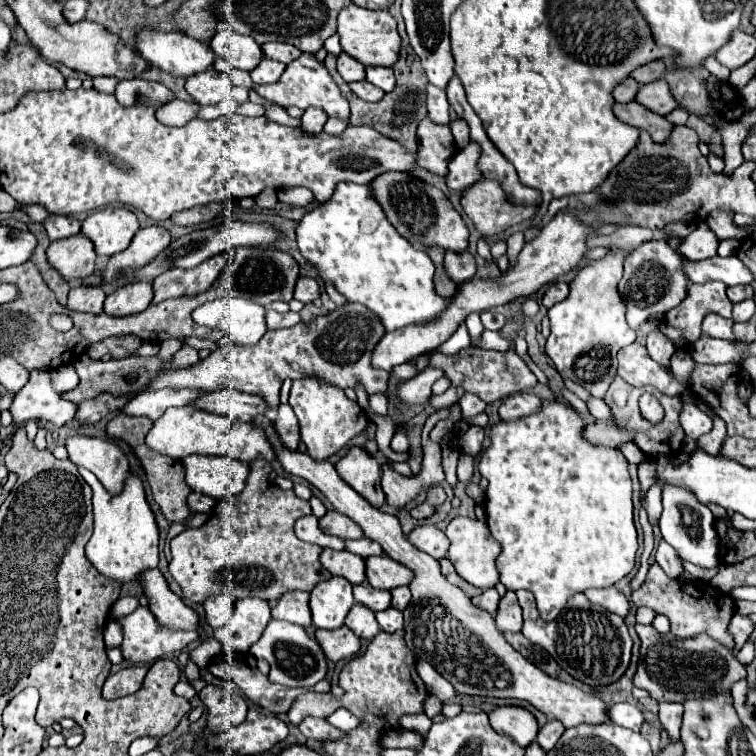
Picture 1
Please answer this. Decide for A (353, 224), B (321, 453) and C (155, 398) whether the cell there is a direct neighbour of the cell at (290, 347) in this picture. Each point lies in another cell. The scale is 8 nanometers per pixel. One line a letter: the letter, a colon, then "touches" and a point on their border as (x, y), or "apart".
A: touches (372, 311)
B: touches (321, 380)
C: touches (178, 388)

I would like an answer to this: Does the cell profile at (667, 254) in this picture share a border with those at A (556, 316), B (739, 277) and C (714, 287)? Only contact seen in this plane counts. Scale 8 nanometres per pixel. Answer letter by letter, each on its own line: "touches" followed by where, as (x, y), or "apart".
A: touches (621, 295)
B: touches (685, 271)
C: touches (682, 300)

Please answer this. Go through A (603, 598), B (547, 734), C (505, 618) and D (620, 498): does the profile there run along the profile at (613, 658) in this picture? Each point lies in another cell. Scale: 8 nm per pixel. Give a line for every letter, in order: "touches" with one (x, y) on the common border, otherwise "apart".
A: touches (602, 606)
B: apart
C: touches (521, 610)
D: touches (537, 605)

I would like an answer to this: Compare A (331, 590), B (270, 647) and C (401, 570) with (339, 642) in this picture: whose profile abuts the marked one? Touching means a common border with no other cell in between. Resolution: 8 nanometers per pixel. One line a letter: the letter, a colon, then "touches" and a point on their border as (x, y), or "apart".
A: touches (332, 628)
B: touches (321, 648)
C: apart

